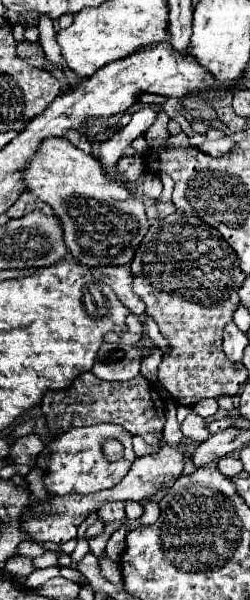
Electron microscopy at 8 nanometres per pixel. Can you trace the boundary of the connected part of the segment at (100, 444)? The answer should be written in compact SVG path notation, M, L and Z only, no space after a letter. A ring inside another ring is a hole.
M94 425L94 427L78 427L66 431L62 437L48 443L48 449L52 449L50 467L44 477L46 489L52 495L70 495L70 493L96 493L102 489L110 489L116 483L122 481L122 477L130 471L134 463L134 451L132 451L132 435L120 427L120 425ZM108 439L116 439L124 447L124 455L116 461L108 461L104 455L104 443Z

